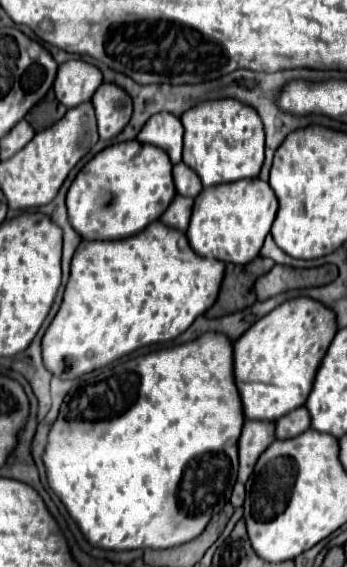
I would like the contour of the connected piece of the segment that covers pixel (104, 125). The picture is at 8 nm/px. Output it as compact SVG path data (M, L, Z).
M103 83L91 99L99 123L99 137L103 141L113 139L123 131L131 117L131 97L125 93L123 107L123 89L113 83Z

